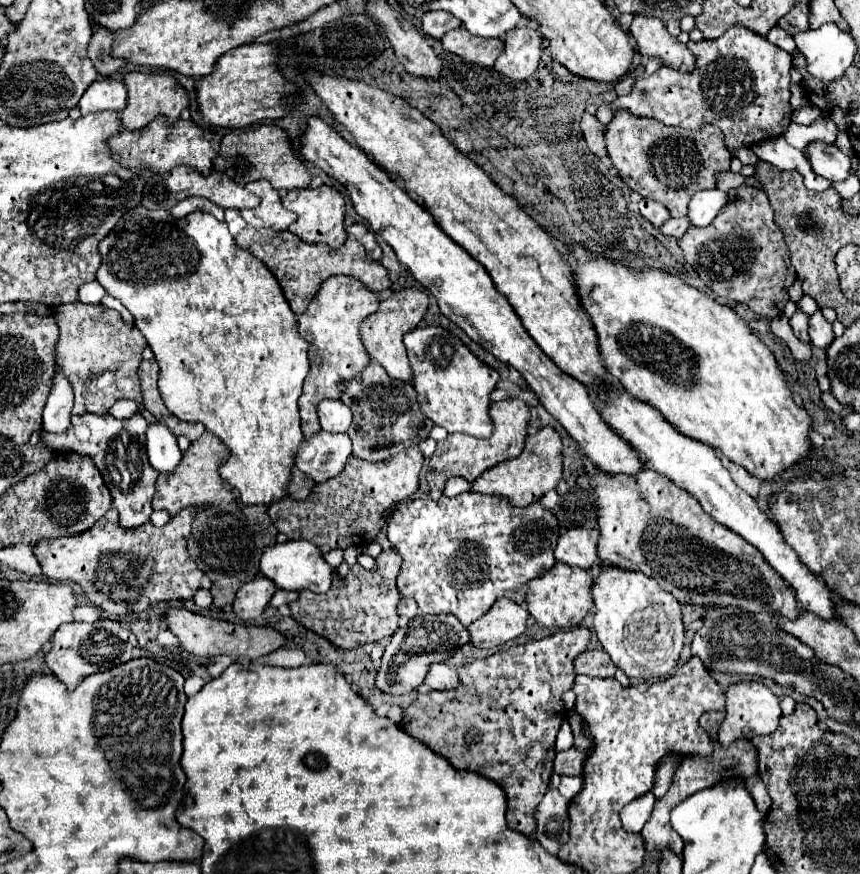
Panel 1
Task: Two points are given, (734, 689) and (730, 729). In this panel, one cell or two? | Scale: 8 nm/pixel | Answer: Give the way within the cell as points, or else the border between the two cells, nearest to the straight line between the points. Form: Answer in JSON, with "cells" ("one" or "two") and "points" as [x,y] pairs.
{"cells":"one","points":[[736,709]]}

